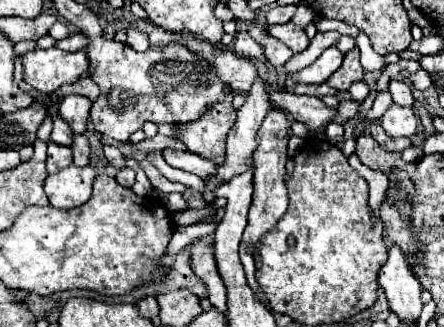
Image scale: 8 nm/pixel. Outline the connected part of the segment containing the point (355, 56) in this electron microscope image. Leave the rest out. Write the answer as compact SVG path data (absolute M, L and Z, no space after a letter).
M353 48L345 54L345 60L341 64L341 68L327 80L327 84L331 88L337 88L339 92L347 92L349 86L357 80L363 80L363 68L359 64L359 48Z

